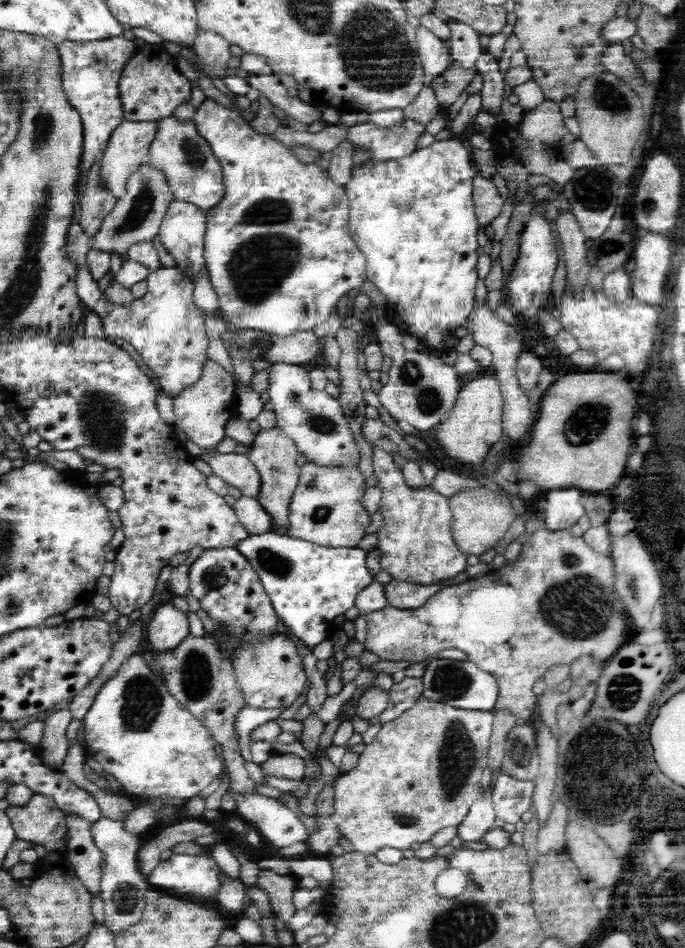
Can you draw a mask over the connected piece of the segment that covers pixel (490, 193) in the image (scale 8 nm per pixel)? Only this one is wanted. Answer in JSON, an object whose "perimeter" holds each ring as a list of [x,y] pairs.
{"perimeter":[[[480,174],[472,178],[472,188],[475,217],[479,225],[485,228],[498,216],[505,200],[490,178]]]}

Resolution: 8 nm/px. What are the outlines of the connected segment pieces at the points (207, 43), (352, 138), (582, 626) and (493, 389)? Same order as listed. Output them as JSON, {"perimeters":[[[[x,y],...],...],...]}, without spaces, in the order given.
{"perimeters":[[[[212,30],[199,32],[193,42],[194,52],[202,58],[204,64],[208,66],[208,70],[223,79],[225,78],[224,70],[231,57],[230,45],[224,37],[213,33]]],[[[404,119],[393,127],[377,127],[368,121],[348,127],[347,139],[356,149],[365,149],[369,160],[392,161],[416,150],[416,141],[425,131],[423,123]]],[[[544,526],[528,536],[514,562],[505,563],[490,576],[468,580],[442,587],[422,605],[412,609],[399,609],[390,605],[365,616],[367,635],[365,650],[373,652],[384,662],[424,662],[430,655],[458,649],[478,669],[489,673],[498,686],[498,695],[492,712],[506,710],[519,720],[529,721],[536,715],[537,699],[533,694],[534,683],[543,678],[551,666],[571,665],[581,656],[589,656],[597,665],[610,658],[620,644],[602,642],[600,634],[612,616],[610,604],[604,598],[602,584],[594,578],[608,557],[598,556],[582,537],[574,537],[570,529],[551,531]]],[[[487,369],[460,386],[452,410],[443,418],[442,426],[438,428],[438,442],[450,458],[464,464],[480,464],[489,451],[486,448],[504,438],[501,421],[503,414],[503,394],[499,380],[491,369]]]]}

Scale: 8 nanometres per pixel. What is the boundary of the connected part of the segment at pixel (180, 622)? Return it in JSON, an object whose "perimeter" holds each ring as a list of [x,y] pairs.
{"perimeter":[[[173,602],[156,606],[146,622],[148,642],[153,650],[172,650],[189,633],[186,610],[180,610]]]}

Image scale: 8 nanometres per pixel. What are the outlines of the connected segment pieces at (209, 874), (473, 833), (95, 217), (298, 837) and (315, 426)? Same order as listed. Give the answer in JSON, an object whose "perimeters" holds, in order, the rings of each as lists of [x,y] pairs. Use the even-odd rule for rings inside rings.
{"perimeters":[[[[174,853],[147,876],[151,888],[193,900],[214,900],[220,890],[218,868],[212,856]]],[[[488,788],[479,793],[464,820],[456,826],[456,835],[462,840],[461,846],[470,842],[482,842],[484,835],[494,827],[494,821],[495,810]]],[[[100,159],[95,160],[95,163],[91,166],[90,172],[87,176],[87,187],[86,187],[86,194],[78,200],[80,202],[81,206],[81,212],[80,212],[80,218],[79,218],[79,224],[80,227],[83,229],[83,232],[88,236],[91,240],[92,244],[92,238],[98,233],[98,230],[101,228],[102,222],[104,221],[104,218],[108,216],[108,214],[114,209],[115,203],[117,202],[117,199],[114,198],[114,196],[110,195],[104,187],[102,187],[102,183],[100,183]]],[[[232,793],[238,803],[236,812],[274,848],[279,850],[285,846],[305,842],[307,830],[303,823],[280,801],[260,793]]],[[[286,363],[271,364],[268,369],[268,394],[270,400],[274,404],[274,412],[277,425],[281,428],[281,432],[285,433],[290,440],[294,442],[300,454],[304,454],[308,461],[315,462],[322,466],[338,466],[344,465],[357,466],[360,460],[358,446],[354,442],[354,438],[347,426],[347,421],[343,417],[343,411],[340,410],[339,402],[331,397],[326,391],[314,391],[310,387],[309,372],[305,365],[295,365]]]]}

